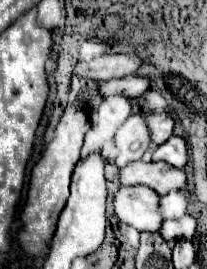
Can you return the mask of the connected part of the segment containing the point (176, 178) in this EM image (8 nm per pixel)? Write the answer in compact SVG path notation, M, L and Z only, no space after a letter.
M131 162L119 172L119 182L123 186L143 184L153 188L157 194L167 194L171 190L181 190L187 184L185 172L167 162Z

